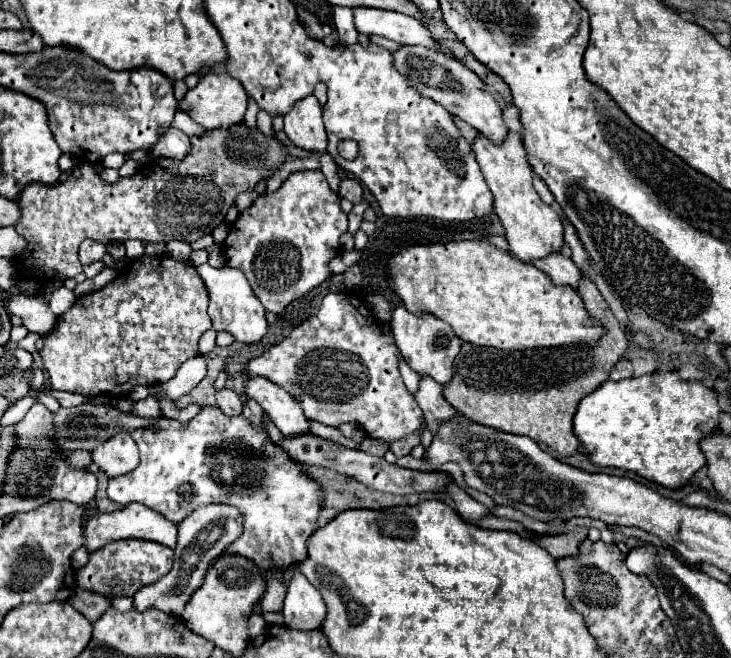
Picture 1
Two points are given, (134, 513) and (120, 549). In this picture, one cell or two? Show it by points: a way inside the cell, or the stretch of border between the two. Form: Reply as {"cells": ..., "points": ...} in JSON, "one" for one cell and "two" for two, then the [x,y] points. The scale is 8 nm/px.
{"cells":"two","points":[[90,553],[104,548],[115,540],[122,539],[158,542],[163,544],[163,546],[167,546],[167,548],[174,549]]}

